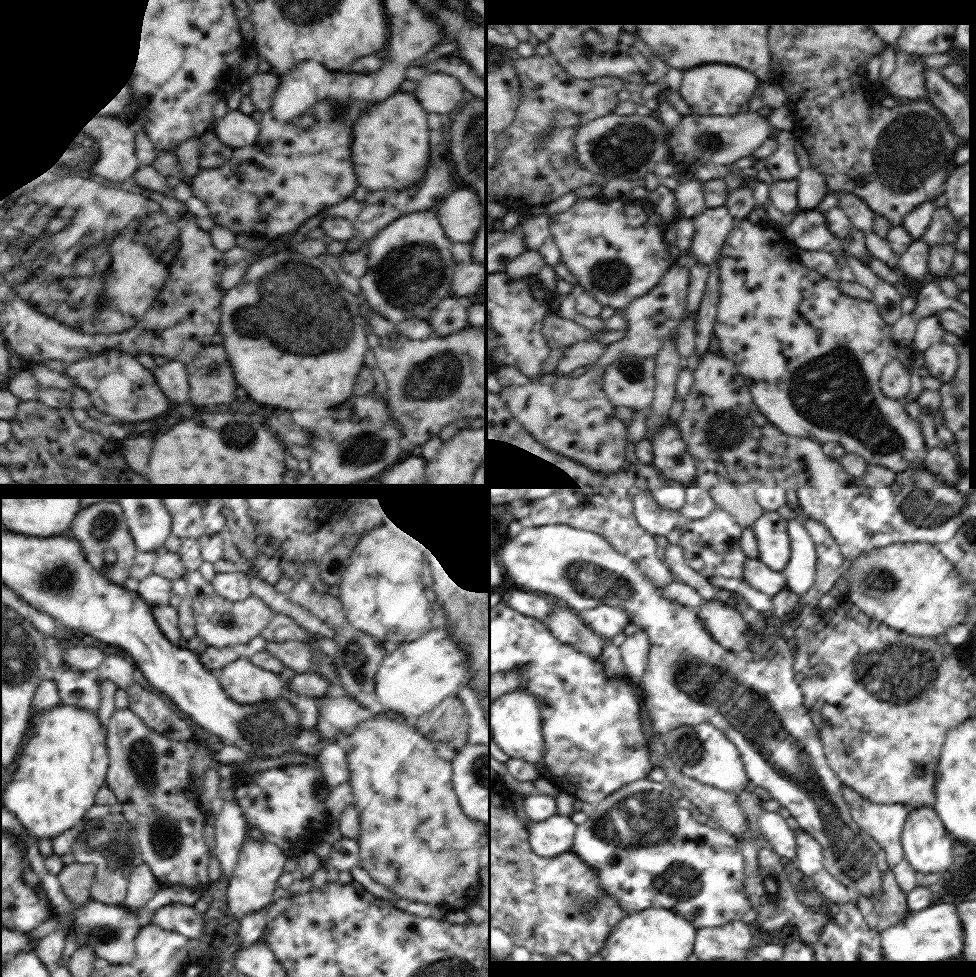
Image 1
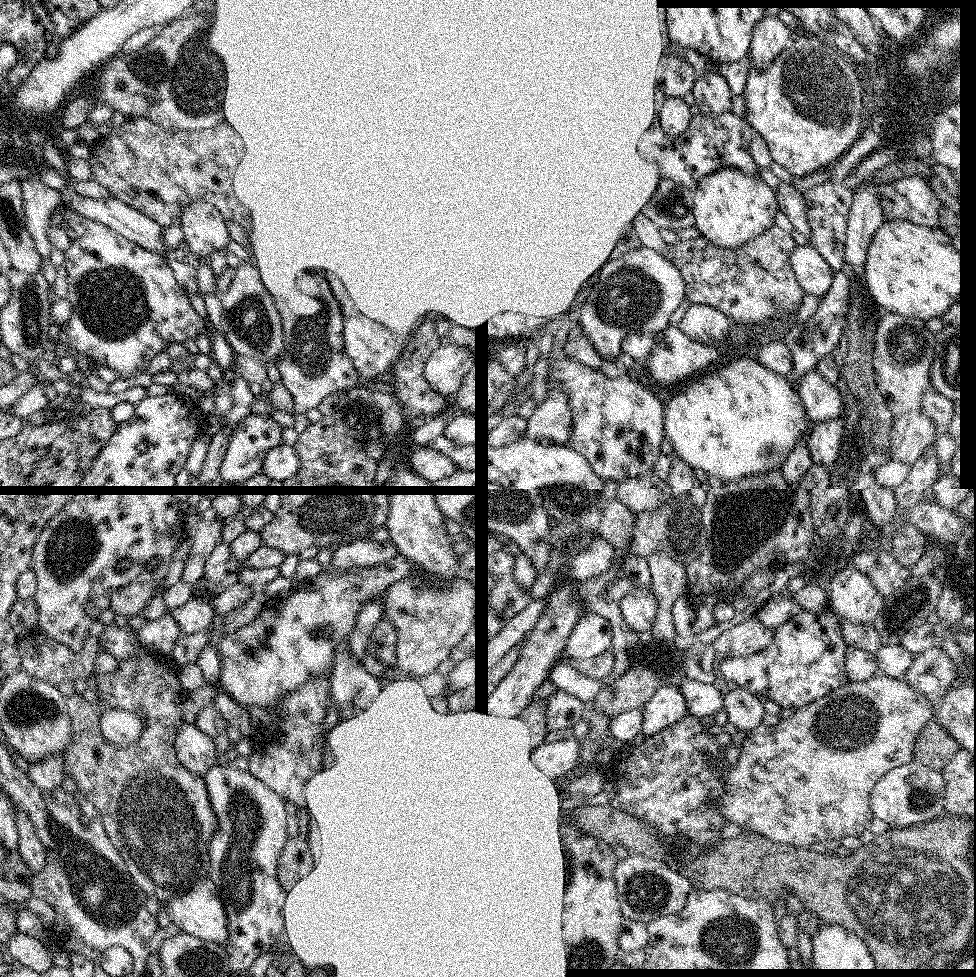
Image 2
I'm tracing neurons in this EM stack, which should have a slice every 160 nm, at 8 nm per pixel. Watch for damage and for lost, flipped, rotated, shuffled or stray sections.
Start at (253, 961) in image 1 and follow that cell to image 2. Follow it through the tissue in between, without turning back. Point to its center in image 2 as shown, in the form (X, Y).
(666, 708)

